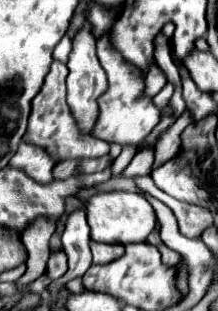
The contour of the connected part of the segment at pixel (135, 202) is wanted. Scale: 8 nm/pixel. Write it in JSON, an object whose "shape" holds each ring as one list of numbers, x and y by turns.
{"shape":[[128,191,98,193,88,201,86,213,88,213,90,237,98,243,122,243,122,245,140,243,156,227,156,215,152,205,138,193,128,193]]}

